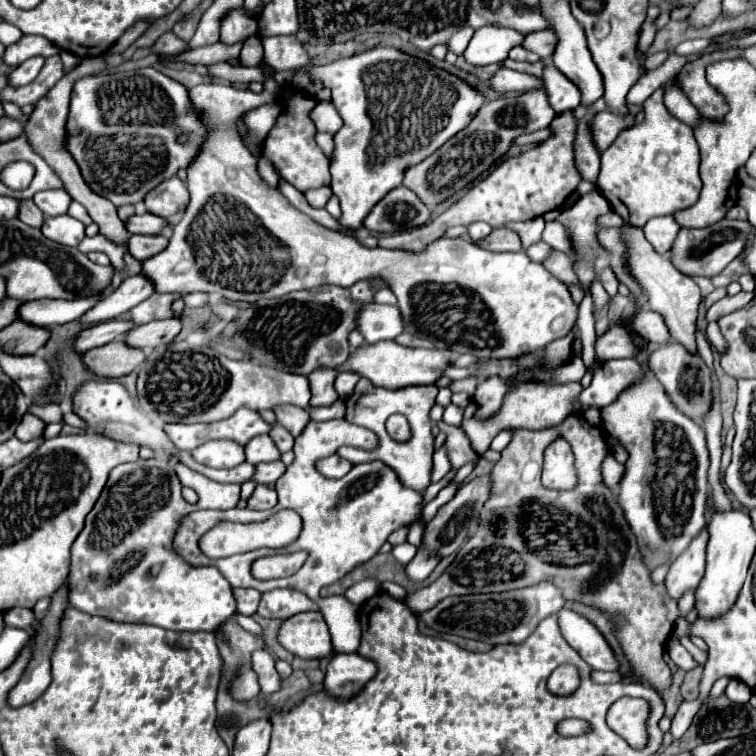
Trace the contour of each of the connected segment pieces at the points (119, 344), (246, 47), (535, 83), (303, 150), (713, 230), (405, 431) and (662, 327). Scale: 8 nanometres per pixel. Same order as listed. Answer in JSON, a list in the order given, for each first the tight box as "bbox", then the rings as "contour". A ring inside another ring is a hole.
[{"bbox":[84,341,144,377],"contour":[[[112,341],[102,347],[94,347],[84,355],[84,363],[98,377],[122,377],[132,373],[144,361],[142,349],[128,347],[124,341]]]},{"bbox":[239,35,263,67],"contour":[[[251,35],[244,41],[239,60],[245,67],[256,67],[262,61],[263,54],[261,38],[258,35]]]},{"bbox":[490,69,544,93],"contour":[[[500,69],[490,81],[492,81],[492,87],[498,93],[524,91],[524,89],[526,91],[530,91],[530,89],[544,89],[542,77],[520,73],[520,71],[512,71],[512,69]]]},{"bbox":[262,93,331,191],"contour":[[[292,93],[286,99],[286,113],[282,113],[276,121],[276,125],[272,127],[272,131],[268,133],[268,143],[264,143],[262,151],[266,153],[266,157],[276,165],[276,169],[280,171],[280,175],[294,185],[298,191],[308,191],[314,187],[324,187],[330,185],[331,175],[328,171],[328,159],[322,153],[322,149],[316,145],[314,141],[314,133],[316,127],[310,121],[308,113],[312,111],[312,107],[316,105],[314,99],[302,95],[302,93]],[[294,111],[302,111],[298,113],[298,117],[294,117]]]},{"bbox":[668,219,754,277],"contour":[[[722,219],[720,223],[714,223],[704,229],[680,229],[680,235],[676,237],[674,247],[670,249],[668,259],[684,275],[714,277],[714,275],[722,273],[726,269],[726,265],[740,255],[740,251],[748,243],[752,231],[754,229],[748,221],[728,221],[728,219]]]},{"bbox":[386,415,410,443],"contour":[[[392,415],[386,421],[386,429],[388,429],[388,435],[394,437],[394,441],[406,443],[410,439],[410,425],[402,415]]]},{"bbox":[632,311,670,345],"contour":[[[640,311],[636,317],[634,317],[634,323],[632,327],[650,343],[654,345],[664,345],[668,339],[670,339],[670,333],[668,333],[668,327],[664,323],[664,319],[654,313],[654,311]]]}]

